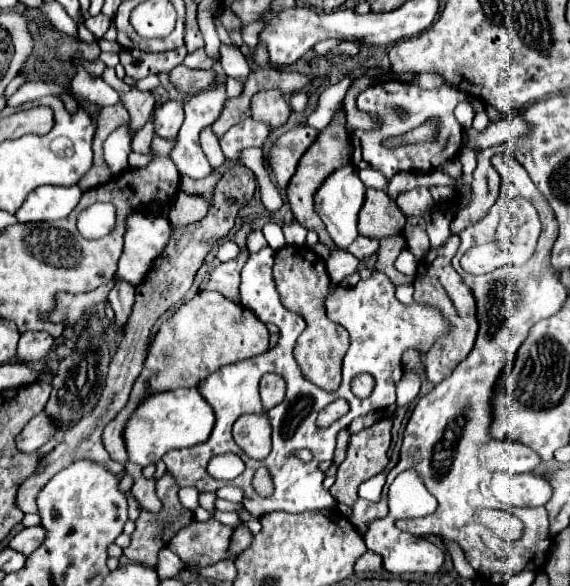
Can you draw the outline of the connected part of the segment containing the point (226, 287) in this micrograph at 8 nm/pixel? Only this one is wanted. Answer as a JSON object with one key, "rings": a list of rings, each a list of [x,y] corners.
{"rings":[[[240,248],[240,254],[234,260],[216,266],[212,270],[210,278],[208,278],[206,290],[218,290],[228,300],[238,302],[240,300],[240,292],[238,292],[238,286],[240,286],[240,270],[242,270],[246,258],[248,258],[248,248]]]}

